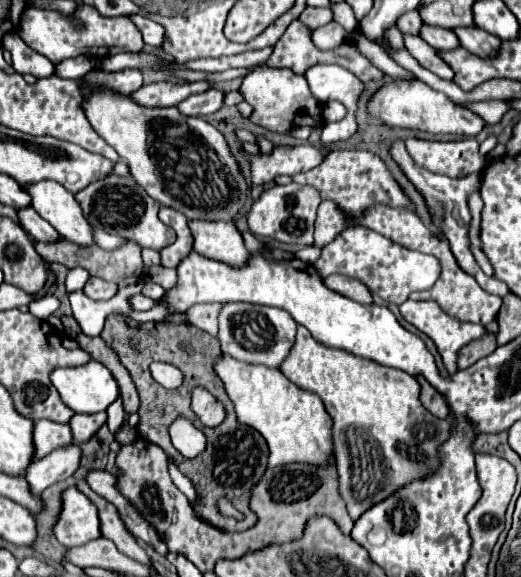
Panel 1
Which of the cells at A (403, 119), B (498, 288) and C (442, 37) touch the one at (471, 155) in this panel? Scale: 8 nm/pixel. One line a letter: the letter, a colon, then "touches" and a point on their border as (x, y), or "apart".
A: touches (466, 136)
B: touches (434, 171)
C: apart

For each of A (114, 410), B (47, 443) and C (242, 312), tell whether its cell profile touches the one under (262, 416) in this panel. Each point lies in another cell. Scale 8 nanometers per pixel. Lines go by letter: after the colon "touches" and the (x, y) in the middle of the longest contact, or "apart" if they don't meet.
A: apart
B: apart
C: touches (248, 361)

